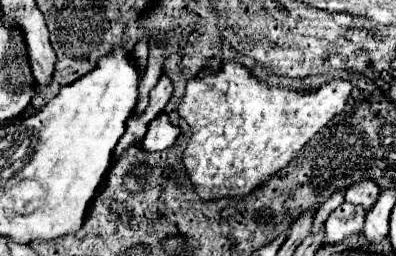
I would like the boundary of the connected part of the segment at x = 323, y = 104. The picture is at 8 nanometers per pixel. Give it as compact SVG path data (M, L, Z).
M232 61L224 63L220 69L212 69L210 75L196 75L188 81L186 93L178 105L178 115L190 125L192 137L184 149L182 163L186 167L186 177L194 185L194 191L202 201L222 199L222 197L244 197L252 195L268 183L280 169L284 169L296 153L310 141L336 113L344 109L346 99L350 97L352 85L348 81L330 81L318 91L288 91L288 89L270 89L264 83L258 83L242 65Z

